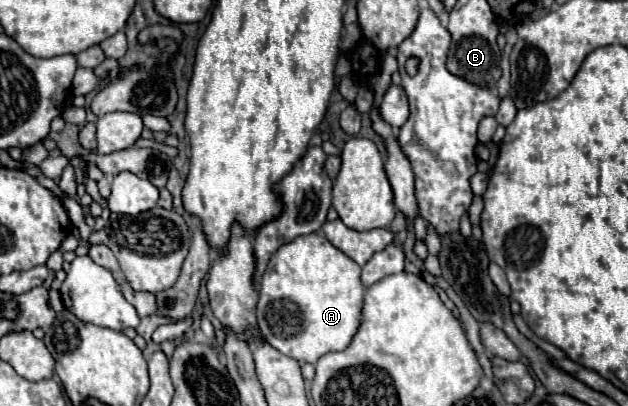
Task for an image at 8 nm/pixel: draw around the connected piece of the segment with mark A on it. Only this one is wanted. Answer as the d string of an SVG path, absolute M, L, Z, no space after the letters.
M309 233L281 245L261 279L255 307L261 335L287 357L301 363L315 363L331 351L343 351L361 319L365 287L359 279L361 267L343 251L337 251L321 233Z

